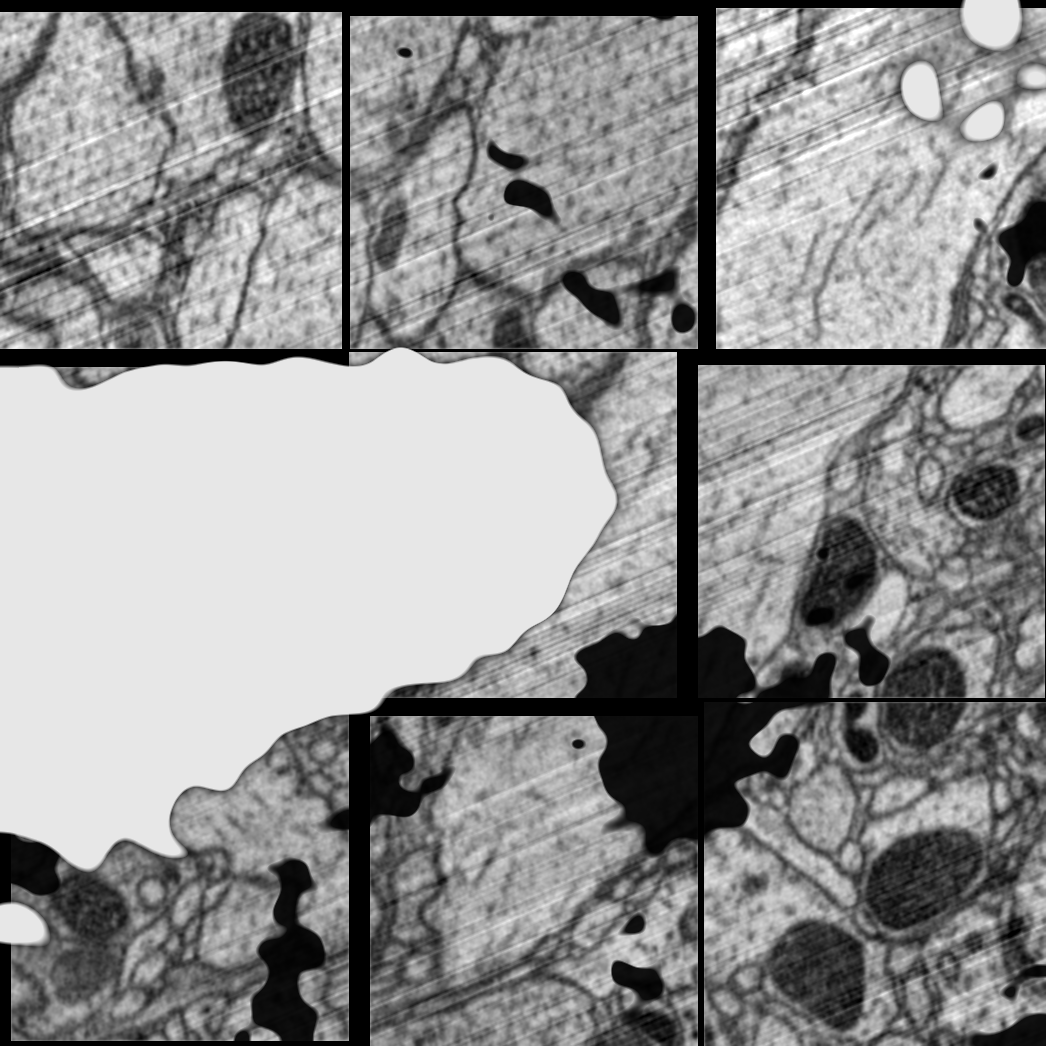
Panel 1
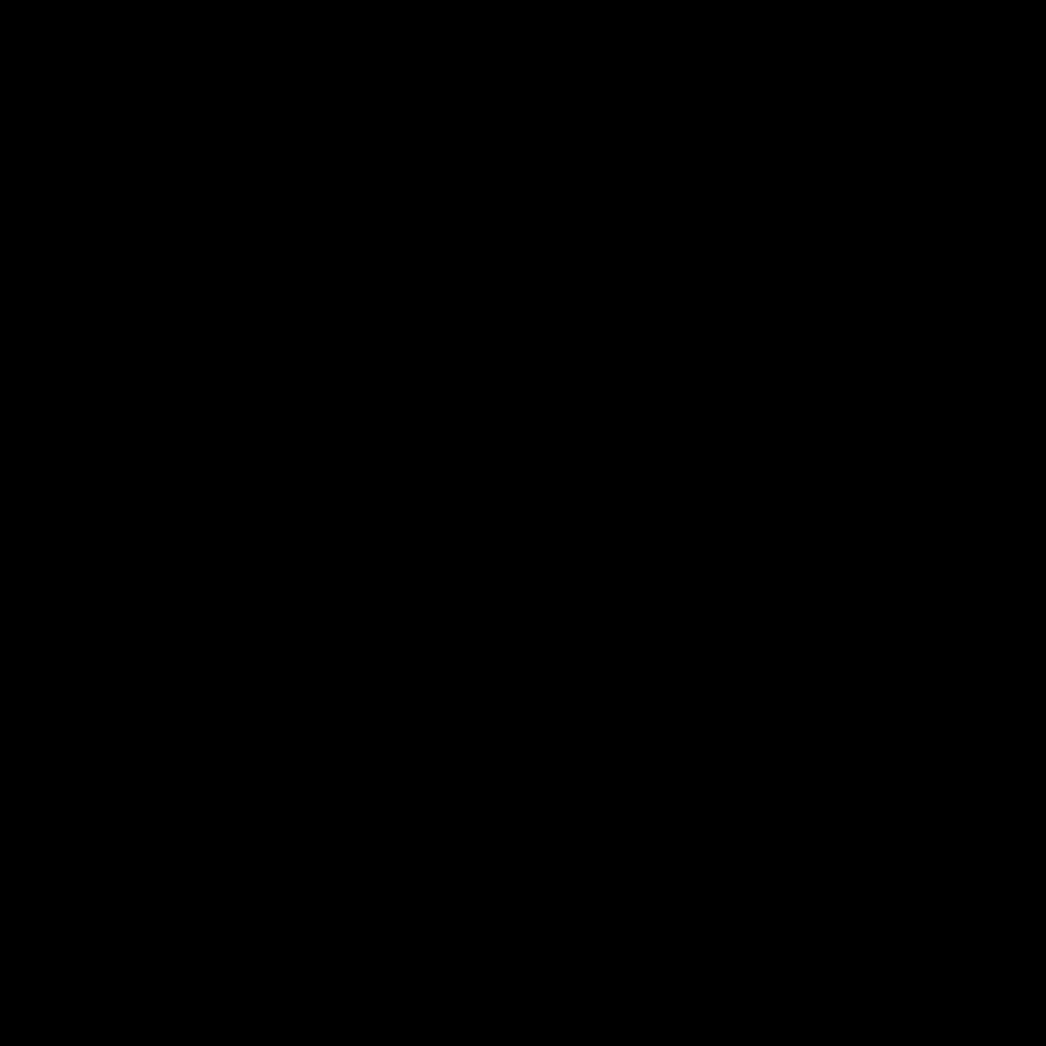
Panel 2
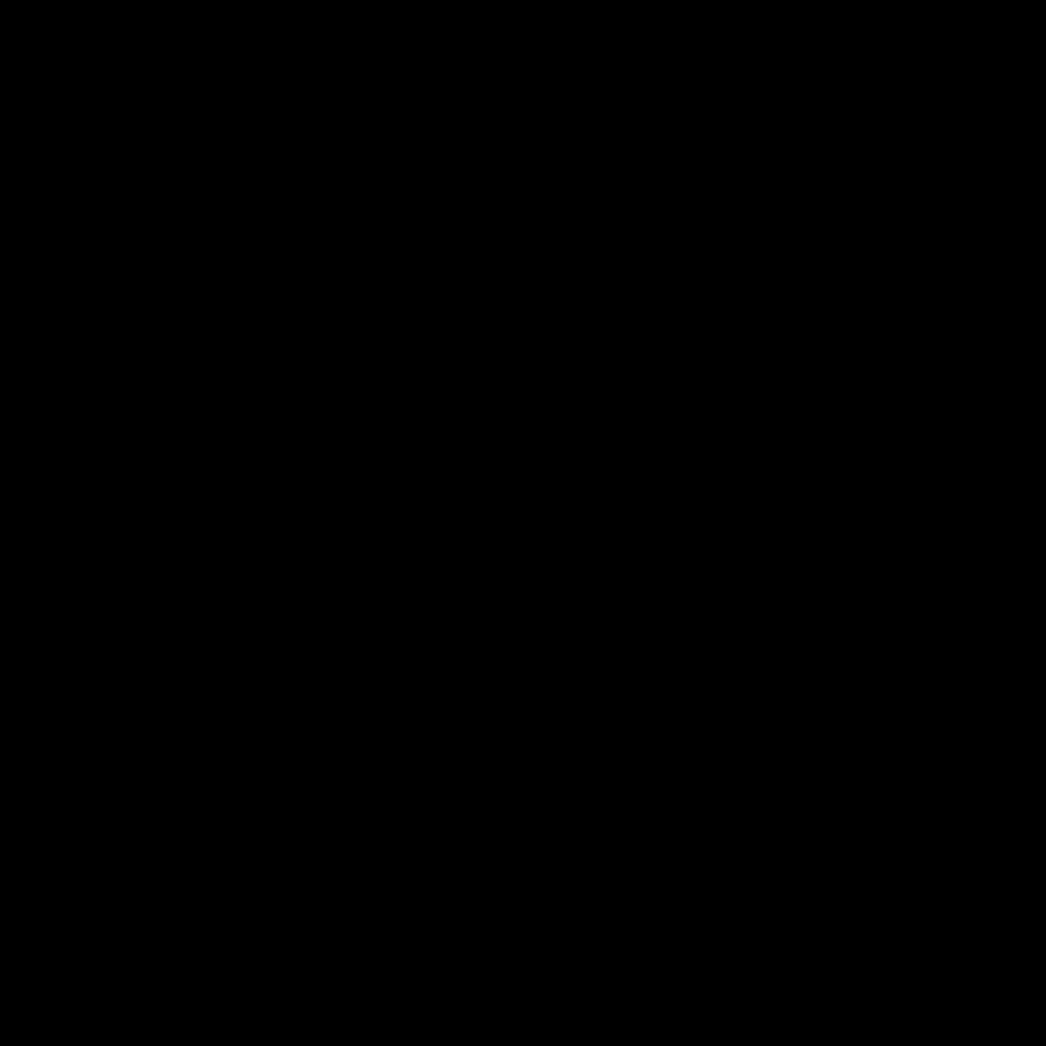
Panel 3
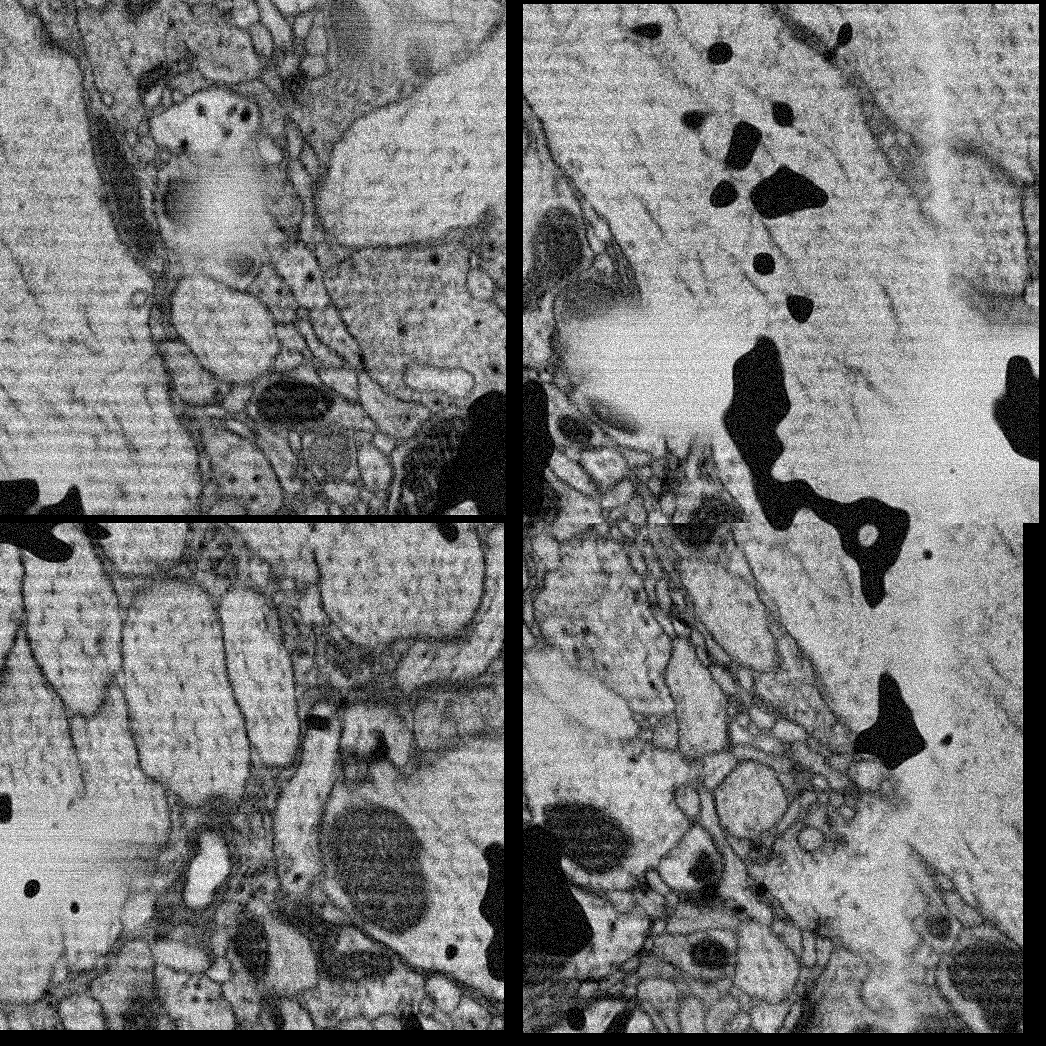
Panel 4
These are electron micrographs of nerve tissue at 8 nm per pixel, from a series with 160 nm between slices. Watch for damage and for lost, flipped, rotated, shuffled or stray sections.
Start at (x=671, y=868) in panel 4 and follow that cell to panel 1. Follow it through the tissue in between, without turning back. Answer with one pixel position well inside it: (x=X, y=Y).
(x=773, y=830)

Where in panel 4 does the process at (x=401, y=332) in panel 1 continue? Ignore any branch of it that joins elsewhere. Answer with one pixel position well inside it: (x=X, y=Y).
(x=72, y=618)

